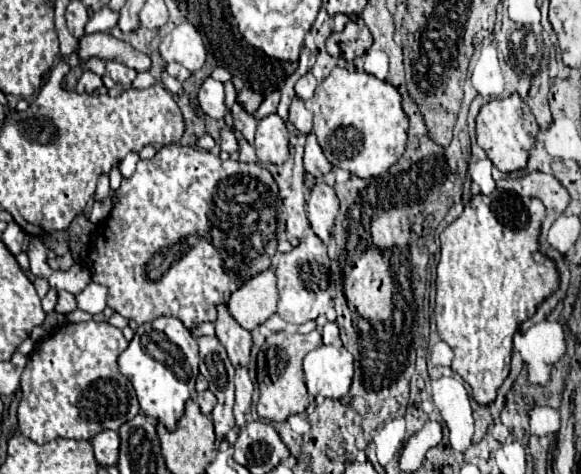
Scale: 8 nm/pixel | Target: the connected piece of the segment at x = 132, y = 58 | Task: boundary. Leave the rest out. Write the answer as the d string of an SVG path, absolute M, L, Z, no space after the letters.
M93 33L93 35L85 35L79 41L79 57L81 59L91 59L91 57L99 57L99 59L117 59L121 63L125 63L127 67L143 73L151 69L151 59L149 55L133 49L129 43L115 39L109 33Z

